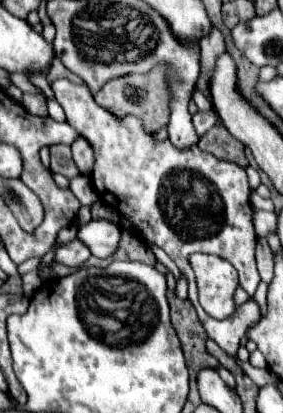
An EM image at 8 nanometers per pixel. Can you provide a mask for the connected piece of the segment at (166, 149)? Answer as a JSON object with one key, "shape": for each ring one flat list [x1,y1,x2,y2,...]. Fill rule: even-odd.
{"shape":[[57,79,51,89,67,115,67,123,79,131,79,135,85,137,95,151,91,181,101,199,115,207,121,215,127,215,143,239,157,243,177,263,189,279,189,299,209,339,219,343,229,355,237,355,239,341,243,339,247,325,253,325,261,314,253,299,259,285,259,273,255,267,257,235,251,223,253,211,249,205,249,183,245,171,231,161,221,161,201,151,199,145,177,149,169,139,157,141,143,129,143,121,139,117,117,117,97,105,87,85],[193,253,225,257,239,273,239,285,251,297,231,317,213,319,199,305,195,273,189,265,189,255]]}

